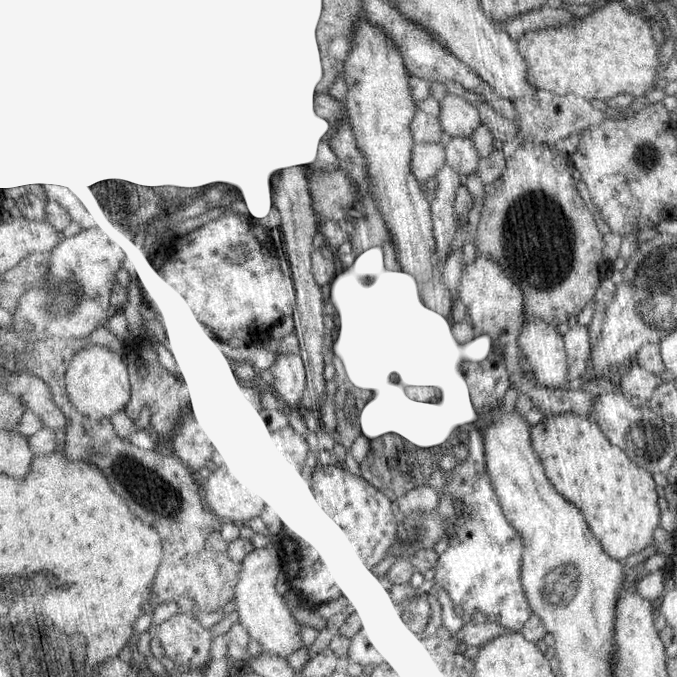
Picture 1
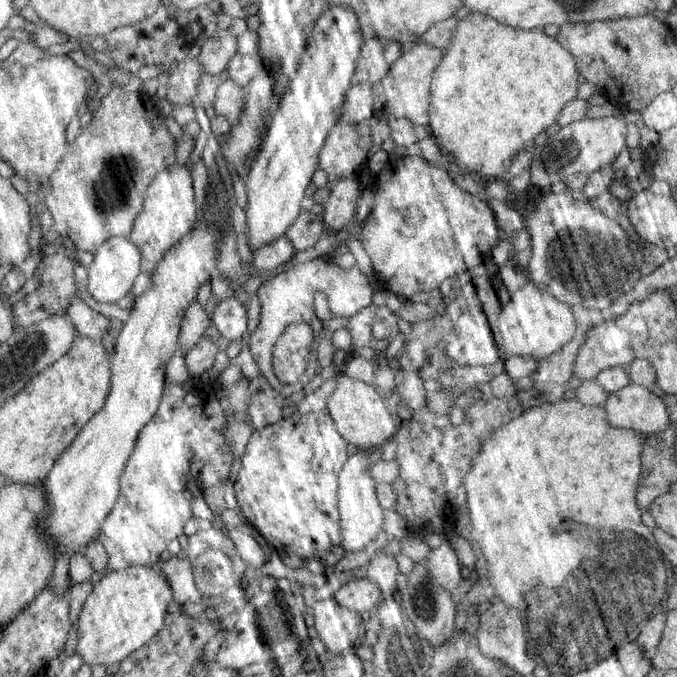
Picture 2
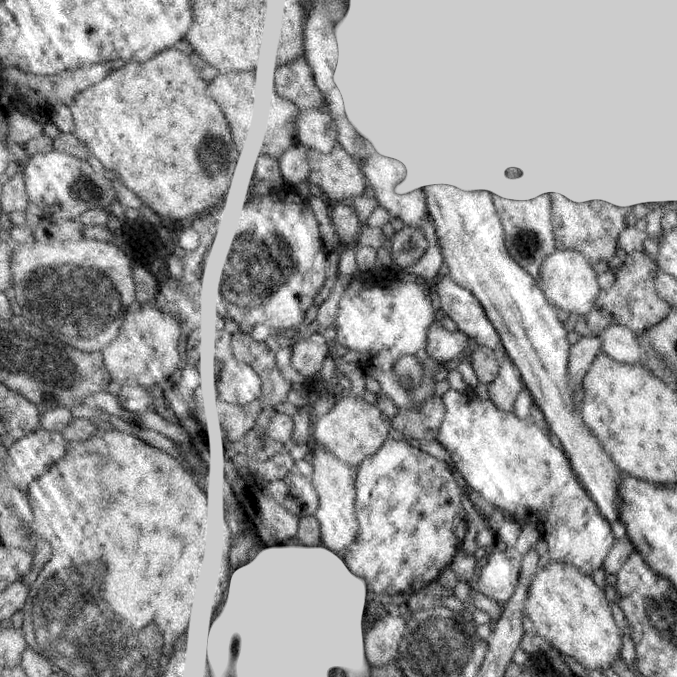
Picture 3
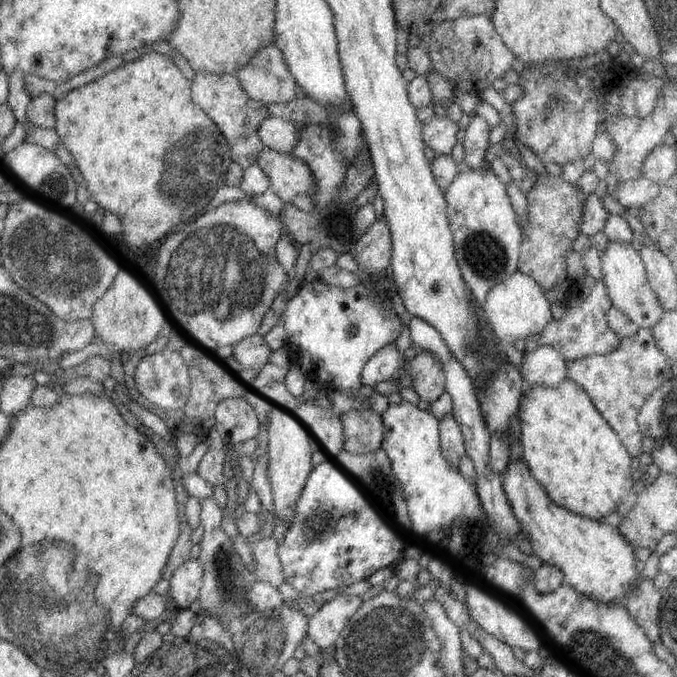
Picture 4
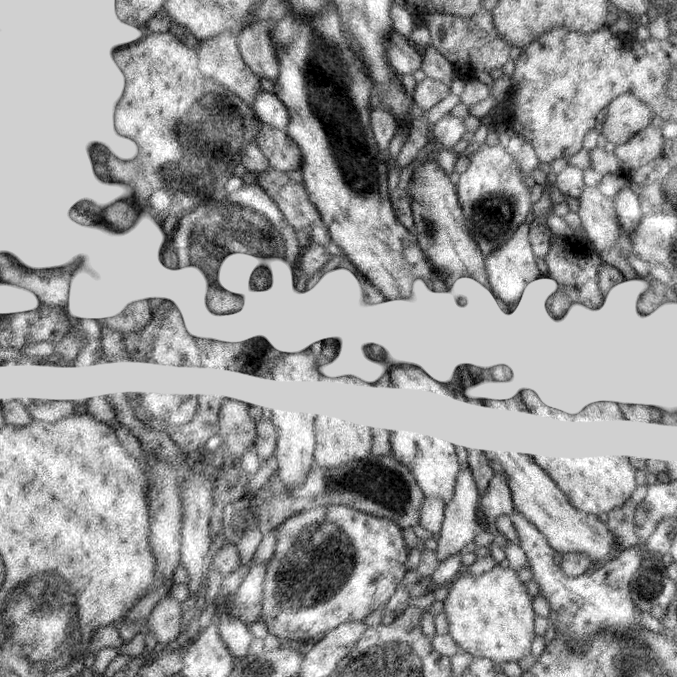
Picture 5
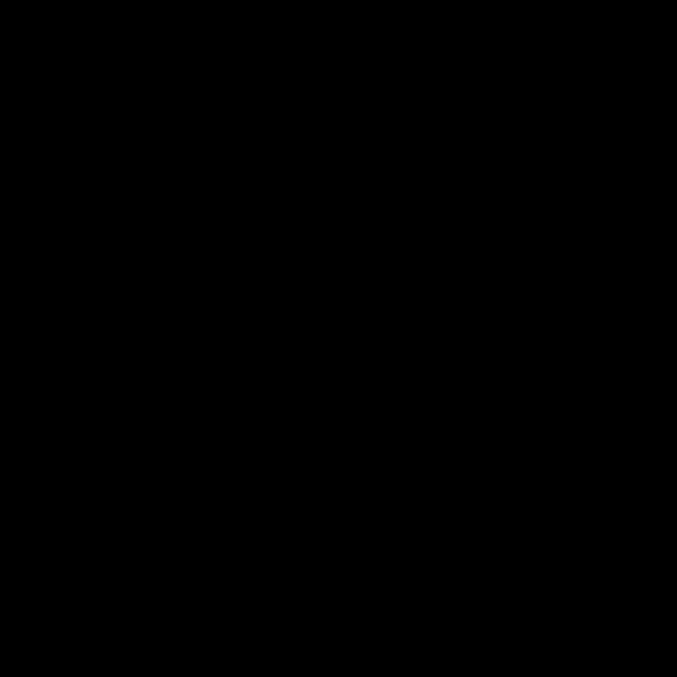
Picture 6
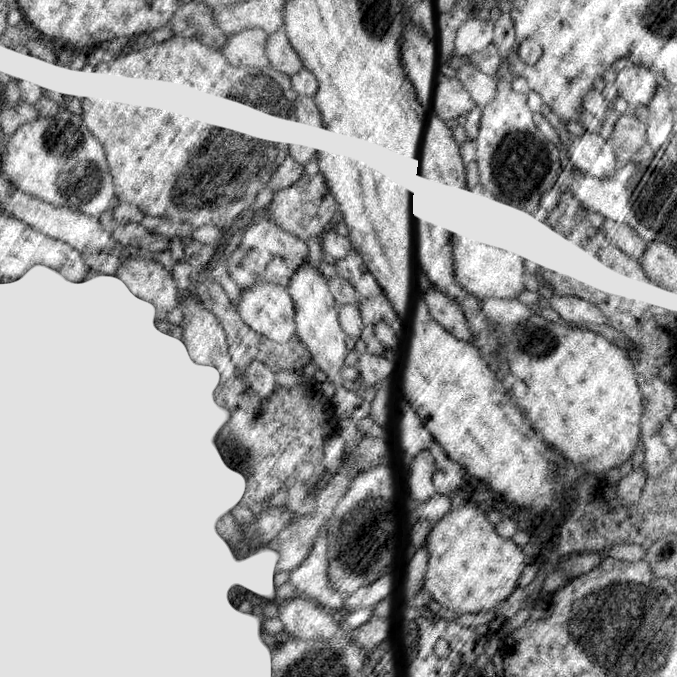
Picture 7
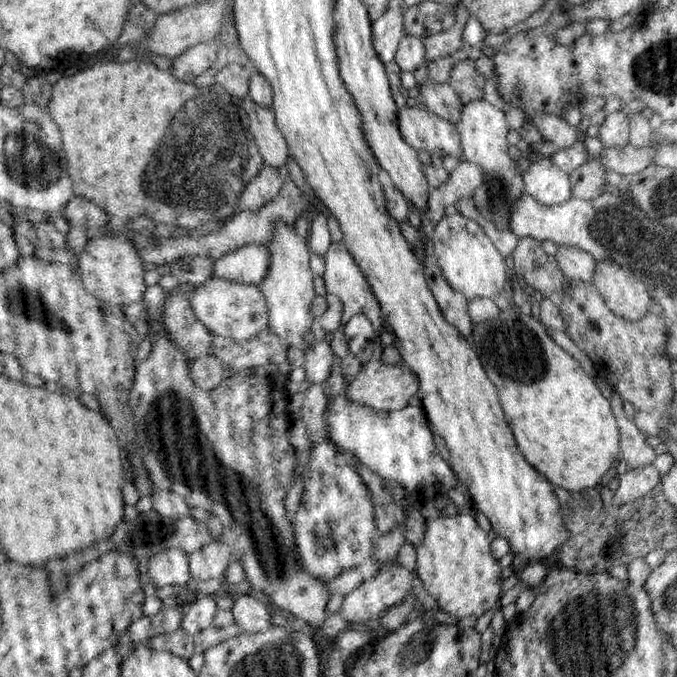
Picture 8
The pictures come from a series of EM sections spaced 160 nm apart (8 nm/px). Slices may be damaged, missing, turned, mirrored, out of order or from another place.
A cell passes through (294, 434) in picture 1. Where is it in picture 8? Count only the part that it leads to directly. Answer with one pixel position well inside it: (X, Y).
(386, 386)

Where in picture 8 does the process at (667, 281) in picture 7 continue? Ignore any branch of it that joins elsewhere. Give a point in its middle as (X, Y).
(625, 295)

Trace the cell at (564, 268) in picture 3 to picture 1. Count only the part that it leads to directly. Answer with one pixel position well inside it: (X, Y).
(540, 344)

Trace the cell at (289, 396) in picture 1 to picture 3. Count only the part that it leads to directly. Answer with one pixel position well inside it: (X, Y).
(308, 351)

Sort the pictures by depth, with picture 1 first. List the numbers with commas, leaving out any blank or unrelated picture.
1, 2, 3, 4, 5, 7, 8

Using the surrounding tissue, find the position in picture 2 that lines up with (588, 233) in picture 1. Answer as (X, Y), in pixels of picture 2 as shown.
(71, 175)

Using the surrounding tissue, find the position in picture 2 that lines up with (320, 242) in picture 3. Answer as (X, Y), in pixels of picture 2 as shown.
(371, 209)

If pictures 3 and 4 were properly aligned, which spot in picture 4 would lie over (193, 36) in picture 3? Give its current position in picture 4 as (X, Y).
(191, 39)

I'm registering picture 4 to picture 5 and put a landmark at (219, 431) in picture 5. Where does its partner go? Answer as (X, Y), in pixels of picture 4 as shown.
(217, 413)

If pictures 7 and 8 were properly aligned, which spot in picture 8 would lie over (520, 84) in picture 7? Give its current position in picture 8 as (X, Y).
(498, 121)

